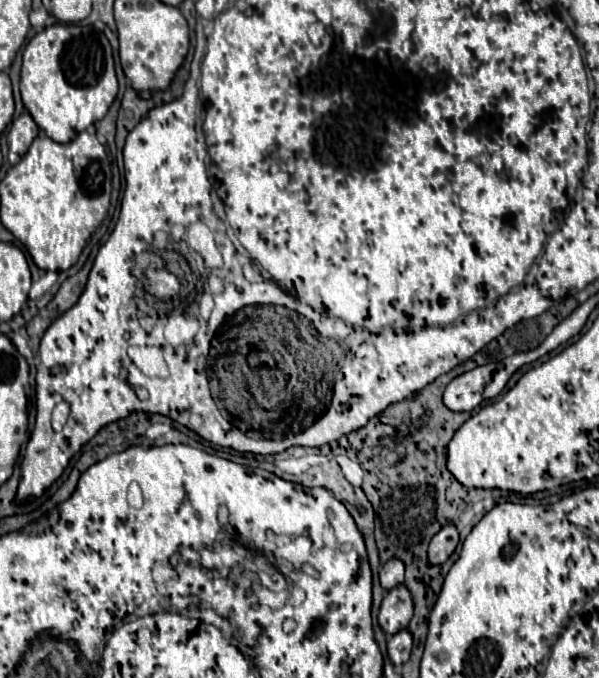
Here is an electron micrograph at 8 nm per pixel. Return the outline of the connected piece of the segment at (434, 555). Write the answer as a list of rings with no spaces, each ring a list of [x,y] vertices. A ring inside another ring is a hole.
[[[454,525],[442,527],[442,531],[438,531],[438,535],[434,535],[434,539],[430,541],[428,561],[432,565],[444,563],[454,553],[456,545],[458,545],[458,531],[456,531],[456,527]]]

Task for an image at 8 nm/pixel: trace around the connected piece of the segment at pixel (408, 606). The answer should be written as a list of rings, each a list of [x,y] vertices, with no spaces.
[[[398,585],[394,591],[386,591],[378,613],[378,621],[386,633],[398,633],[400,629],[406,629],[412,615],[414,599],[406,585]]]

